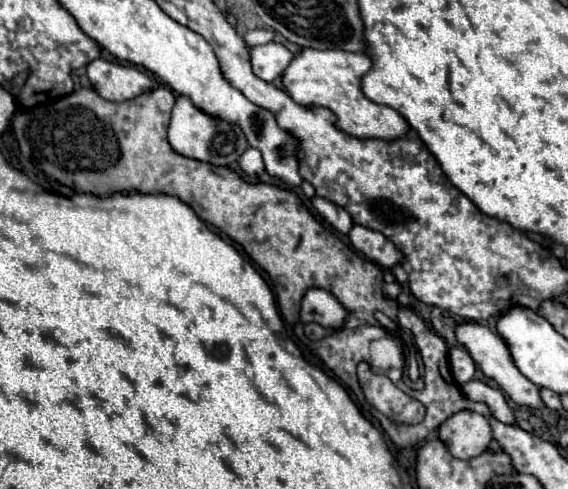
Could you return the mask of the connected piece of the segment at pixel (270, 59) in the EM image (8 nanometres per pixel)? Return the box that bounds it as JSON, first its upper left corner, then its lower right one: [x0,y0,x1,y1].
[247,42,293,82]

